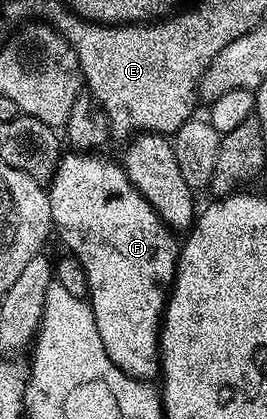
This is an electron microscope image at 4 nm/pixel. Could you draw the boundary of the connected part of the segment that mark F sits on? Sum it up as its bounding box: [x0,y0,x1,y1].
[46,152,181,380]

